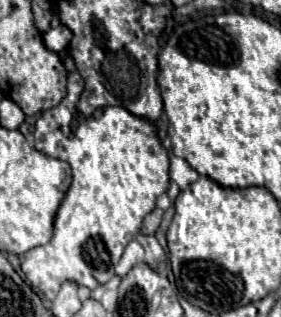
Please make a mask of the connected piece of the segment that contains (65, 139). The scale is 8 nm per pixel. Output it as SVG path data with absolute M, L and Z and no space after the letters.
M76 71L70 73L68 95L62 99L60 105L40 113L34 131L38 151L54 159L66 159L68 165L72 167L72 185L58 209L54 221L54 237L46 245L28 251L22 261L22 271L26 279L36 289L40 289L50 301L56 297L62 281L68 279L78 281L80 287L88 287L88 289L96 289L98 285L106 283L114 275L114 267L120 261L122 251L140 231L144 217L156 207L156 199L162 193L166 193L166 189L170 187L168 151L164 149L158 137L158 127L152 121L136 117L124 107L108 107L100 117L90 117L86 121L80 121L72 133L72 117L82 87L84 87L82 77Z

